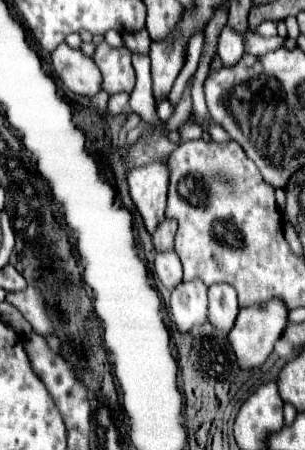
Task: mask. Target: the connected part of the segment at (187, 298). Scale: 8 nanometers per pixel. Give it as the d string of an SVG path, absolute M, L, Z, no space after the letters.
M195 278L171 292L171 312L181 332L195 332L207 322L207 286Z

